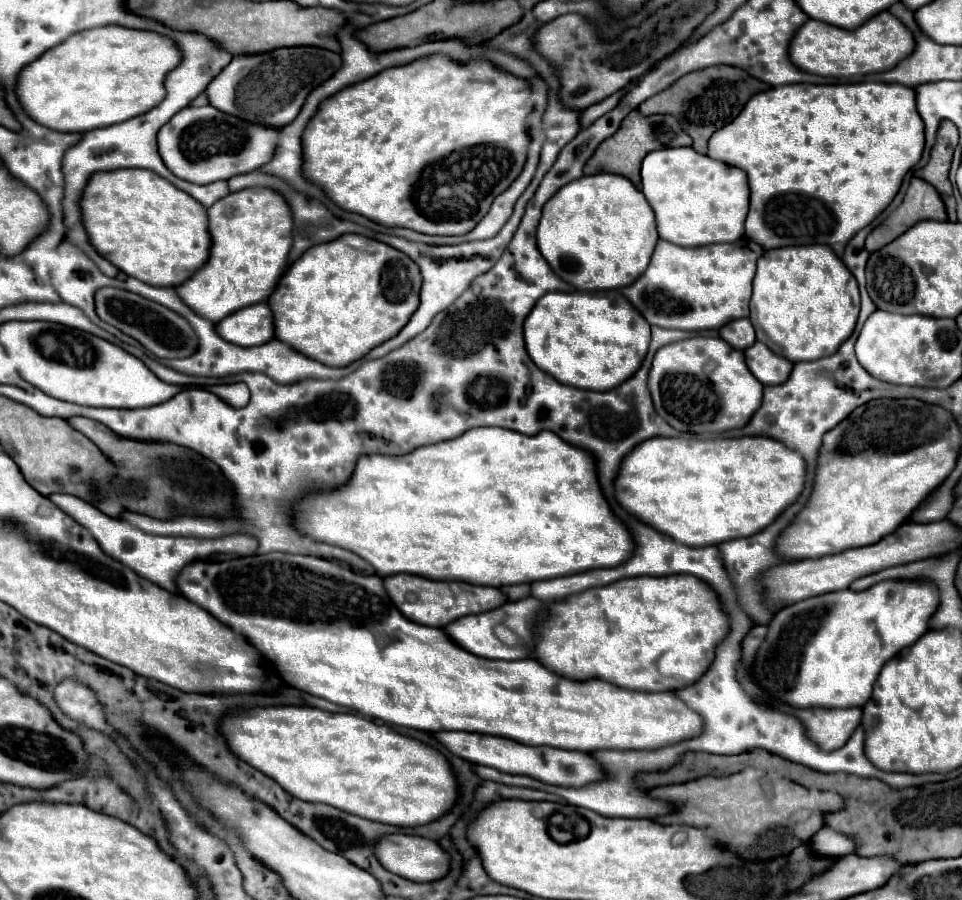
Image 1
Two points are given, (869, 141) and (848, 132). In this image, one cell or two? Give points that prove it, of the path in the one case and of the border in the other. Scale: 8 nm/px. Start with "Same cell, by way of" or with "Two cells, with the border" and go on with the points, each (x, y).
Same cell, by way of (846, 134)

